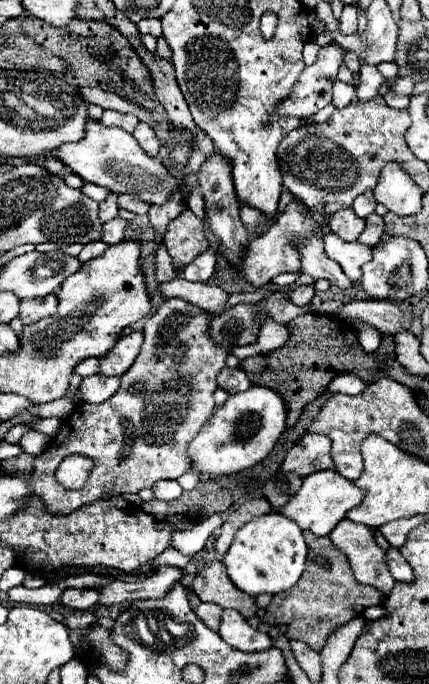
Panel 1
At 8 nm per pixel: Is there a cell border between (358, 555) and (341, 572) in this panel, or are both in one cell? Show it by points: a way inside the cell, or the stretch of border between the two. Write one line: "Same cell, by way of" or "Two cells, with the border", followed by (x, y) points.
Two cells, with the border (329, 536), (335, 547), (338, 547), (339, 551), (342, 551), (348, 557), (355, 579), (359, 583), (376, 587), (385, 597)

